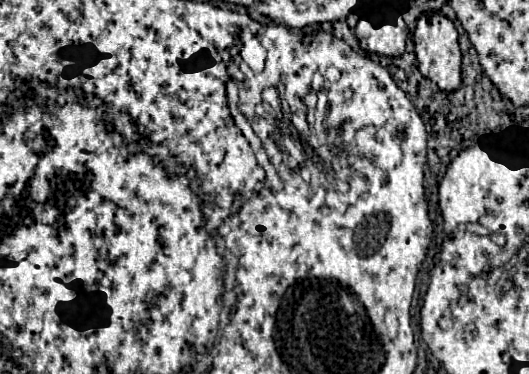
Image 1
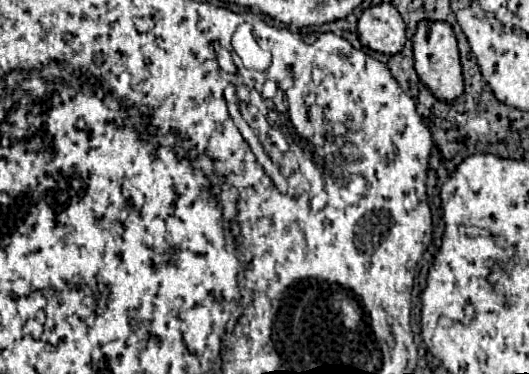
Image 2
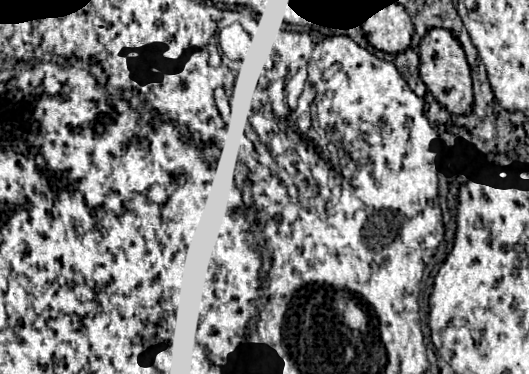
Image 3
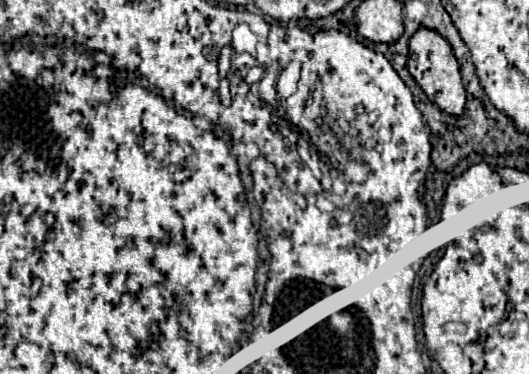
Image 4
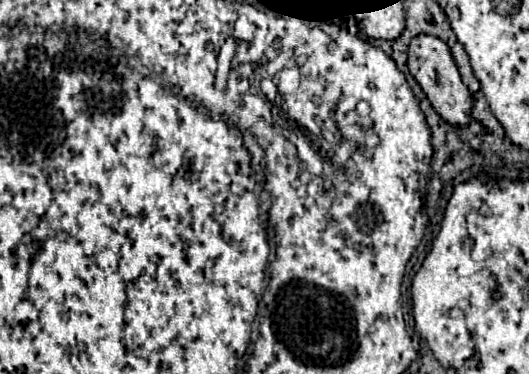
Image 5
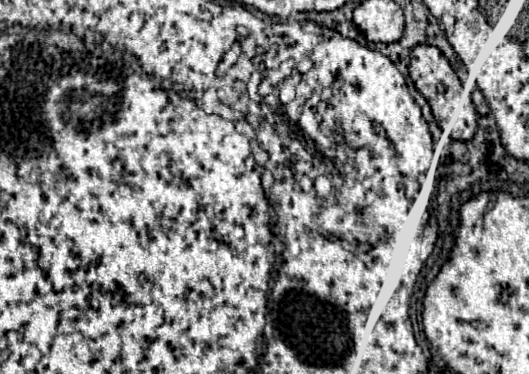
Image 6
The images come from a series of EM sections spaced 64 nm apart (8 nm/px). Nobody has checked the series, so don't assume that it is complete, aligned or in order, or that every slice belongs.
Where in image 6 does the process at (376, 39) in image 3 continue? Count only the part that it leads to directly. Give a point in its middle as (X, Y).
(382, 22)

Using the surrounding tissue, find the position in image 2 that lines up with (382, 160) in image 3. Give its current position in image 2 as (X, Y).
(375, 158)

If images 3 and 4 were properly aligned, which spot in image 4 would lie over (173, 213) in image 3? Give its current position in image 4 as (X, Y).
(179, 206)

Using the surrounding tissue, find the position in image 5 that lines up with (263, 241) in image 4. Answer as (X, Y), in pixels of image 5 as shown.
(262, 238)

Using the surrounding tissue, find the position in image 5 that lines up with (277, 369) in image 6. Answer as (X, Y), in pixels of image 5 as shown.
(274, 362)

